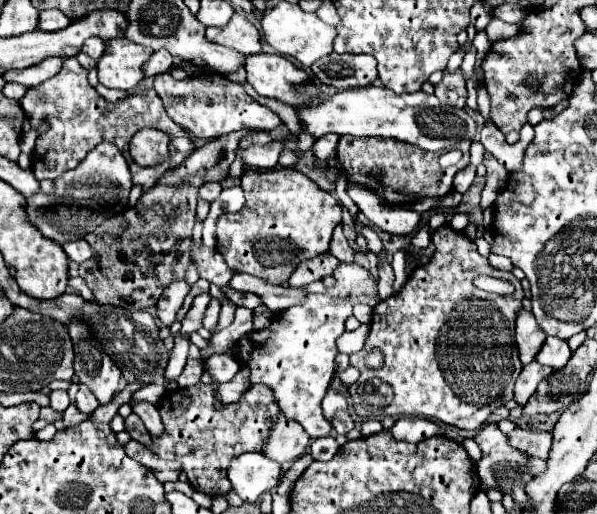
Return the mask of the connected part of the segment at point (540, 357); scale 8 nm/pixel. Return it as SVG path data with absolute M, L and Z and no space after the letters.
M546 337L544 345L538 351L538 355L534 357L534 361L538 361L540 365L552 367L552 369L562 369L568 363L570 355L572 355L572 351L566 341L558 339L558 337Z

